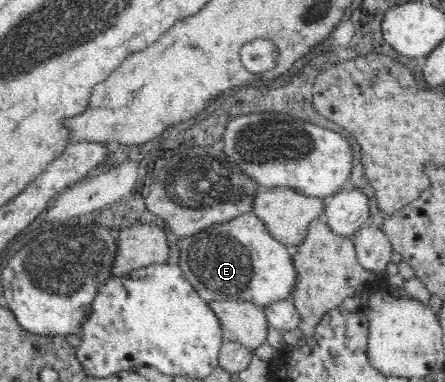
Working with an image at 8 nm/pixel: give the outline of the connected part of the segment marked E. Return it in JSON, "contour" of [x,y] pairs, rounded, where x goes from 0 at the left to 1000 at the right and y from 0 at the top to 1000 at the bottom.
{"contour":[[[485,586],[413,623],[398,694],[454,785],[467,793],[524,783],[566,791],[566,772],[557,762],[557,741],[571,715],[562,652],[548,647],[530,620],[499,605],[490,610]]]}

